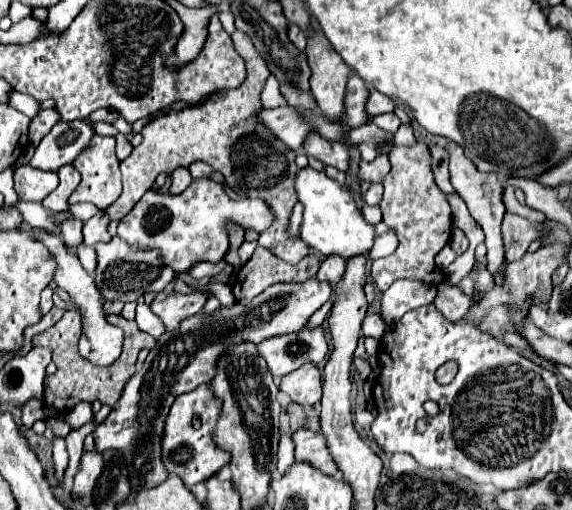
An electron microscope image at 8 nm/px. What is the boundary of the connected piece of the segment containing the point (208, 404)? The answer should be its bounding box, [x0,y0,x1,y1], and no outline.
[163,384,231,488]

